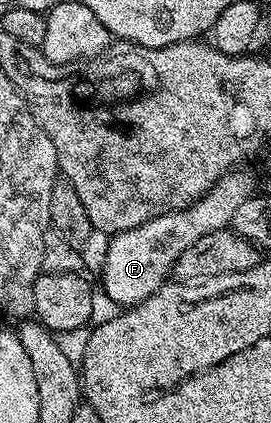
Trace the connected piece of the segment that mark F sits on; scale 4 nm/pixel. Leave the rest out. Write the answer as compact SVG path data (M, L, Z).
M237 168L222 176L202 197L181 210L158 216L138 228L115 235L108 246L106 264L102 267L104 286L102 292L116 302L117 307L136 306L146 300L169 281L174 264L190 244L210 236L210 232L231 227L234 212L254 193L252 178Z

